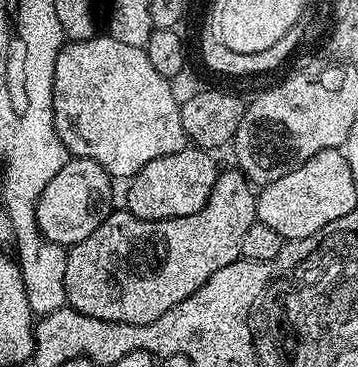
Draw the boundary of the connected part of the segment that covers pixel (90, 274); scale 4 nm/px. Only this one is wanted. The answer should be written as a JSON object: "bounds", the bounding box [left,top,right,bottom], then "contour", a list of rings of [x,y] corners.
{"bounds":[65,169,257,326],"contour":[[[230,169],[220,173],[205,208],[201,208],[201,212],[193,212],[193,216],[150,222],[133,216],[126,208],[119,208],[98,228],[89,232],[85,240],[70,247],[65,264],[67,306],[97,320],[138,326],[149,324],[165,316],[165,312],[181,304],[181,300],[193,296],[193,292],[197,292],[197,288],[201,288],[201,284],[205,284],[213,272],[221,272],[221,268],[240,261],[243,234],[249,232],[249,228],[257,221],[257,194],[242,170]]]}

